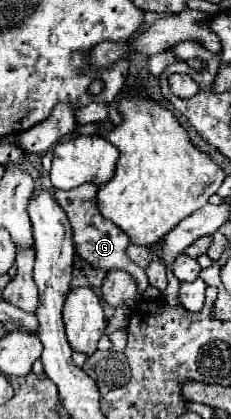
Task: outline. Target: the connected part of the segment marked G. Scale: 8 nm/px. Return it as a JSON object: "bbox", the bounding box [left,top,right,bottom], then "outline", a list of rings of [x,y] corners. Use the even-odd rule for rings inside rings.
{"bbox":[54,184,148,294],"outline":[[[82,184],[78,188],[72,190],[56,190],[54,196],[58,200],[58,204],[64,208],[70,224],[72,224],[72,240],[76,246],[76,252],[80,258],[84,258],[92,268],[110,272],[110,270],[124,270],[130,272],[138,284],[140,294],[144,294],[144,290],[148,288],[148,278],[146,272],[142,268],[138,268],[126,254],[126,248],[130,246],[130,238],[128,234],[124,234],[114,222],[104,220],[100,208],[98,208],[98,200],[96,200],[96,186],[94,184]]]}

